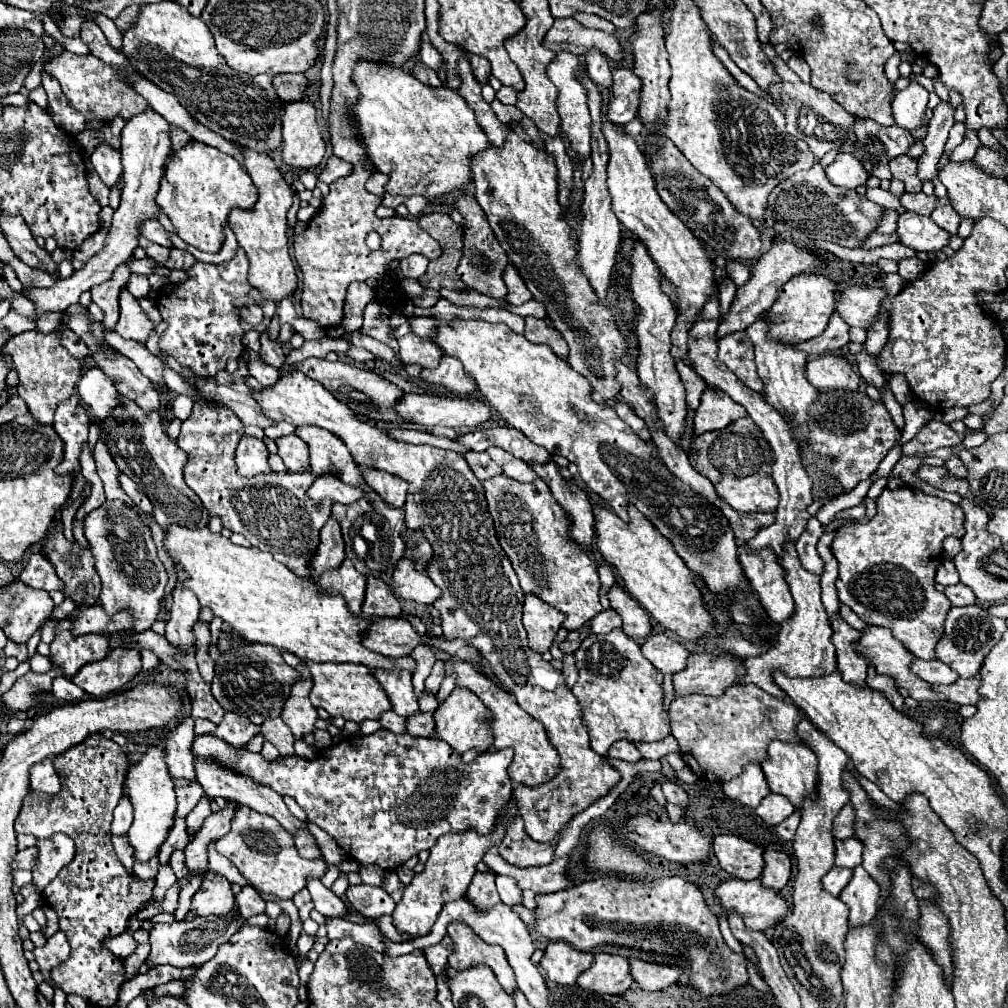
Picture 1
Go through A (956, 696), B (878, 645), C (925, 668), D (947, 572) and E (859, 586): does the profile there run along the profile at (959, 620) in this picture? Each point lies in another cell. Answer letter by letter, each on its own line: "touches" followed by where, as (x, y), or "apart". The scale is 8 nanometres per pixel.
A: touches (969, 676)
B: apart
C: touches (948, 666)
D: apart
E: touches (941, 634)

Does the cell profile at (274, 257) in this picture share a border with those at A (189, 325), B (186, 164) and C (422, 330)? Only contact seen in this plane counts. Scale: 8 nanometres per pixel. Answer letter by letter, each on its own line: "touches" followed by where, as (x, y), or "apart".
A: touches (247, 264)
B: touches (256, 190)
C: apart

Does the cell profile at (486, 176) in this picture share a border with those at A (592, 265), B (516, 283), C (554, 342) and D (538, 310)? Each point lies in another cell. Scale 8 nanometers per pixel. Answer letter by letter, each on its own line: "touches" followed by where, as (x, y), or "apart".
A: touches (586, 277)
B: touches (522, 278)
C: touches (562, 336)
D: touches (544, 306)

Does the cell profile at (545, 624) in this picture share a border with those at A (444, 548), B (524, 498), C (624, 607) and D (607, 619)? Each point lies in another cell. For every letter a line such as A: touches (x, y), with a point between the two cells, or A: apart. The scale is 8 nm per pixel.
A: touches (525, 630)
B: touches (551, 605)
C: apart
D: apart

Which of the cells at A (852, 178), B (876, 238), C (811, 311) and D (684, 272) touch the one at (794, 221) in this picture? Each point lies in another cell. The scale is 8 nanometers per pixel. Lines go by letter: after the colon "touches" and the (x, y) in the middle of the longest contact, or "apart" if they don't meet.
A: touches (835, 184)
B: touches (864, 238)
C: apart
D: apart

